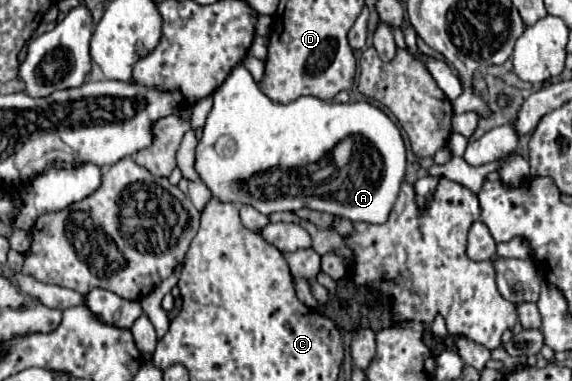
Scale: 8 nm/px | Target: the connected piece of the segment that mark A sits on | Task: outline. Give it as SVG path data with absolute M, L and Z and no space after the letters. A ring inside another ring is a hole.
M239 62L239 66L235 66L235 70L231 70L231 74L227 76L227 80L223 82L223 86L219 86L217 90L215 90L215 94L213 94L213 100L215 100L215 104L213 104L213 110L209 112L209 116L207 116L207 122L205 122L205 128L203 128L203 138L201 138L201 142L197 144L197 160L195 160L195 170L199 172L199 178L201 178L201 182L203 184L207 184L207 188L213 192L213 196L215 198L219 198L219 200L223 200L223 202L241 202L241 204L249 204L249 206L253 206L253 208L257 208L261 214L273 214L273 212L281 212L281 210L289 210L289 212L297 212L297 210L301 210L301 208L309 208L309 210L319 210L319 212L327 212L327 214L335 214L335 216L345 216L345 218L349 218L349 220L353 220L353 222L369 222L369 224L383 224L385 220L387 220L387 216L389 216L389 212L391 212L391 208L393 208L393 204L395 204L395 198L397 198L397 194L399 194L399 186L401 186L401 182L403 182L403 176L405 176L405 144L403 144L403 138L401 138L401 132L399 132L399 128L395 126L395 122L387 116L387 114L383 114L377 106L373 106L373 104L369 104L367 100L361 100L361 102L347 102L347 104L339 104L339 102L325 102L325 100L319 100L319 98L313 98L313 96L303 96L303 98L299 98L299 100L295 100L295 102L289 102L289 104L275 104L275 102L271 102L261 90L259 90L259 86L255 84L255 80L253 80L253 76L249 74L249 70L245 68L245 64L243 62ZM345 138L351 138L353 140L353 154L351 154L351 162L349 162L349 168L347 168L347 176L345 178L341 178L339 174L339 170L335 170L333 168L333 172L327 172L325 176L323 174L319 174L319 166L317 166L317 162L319 160L323 160L323 158L327 158L329 154L331 154L331 150L341 142L341 140L345 140Z

